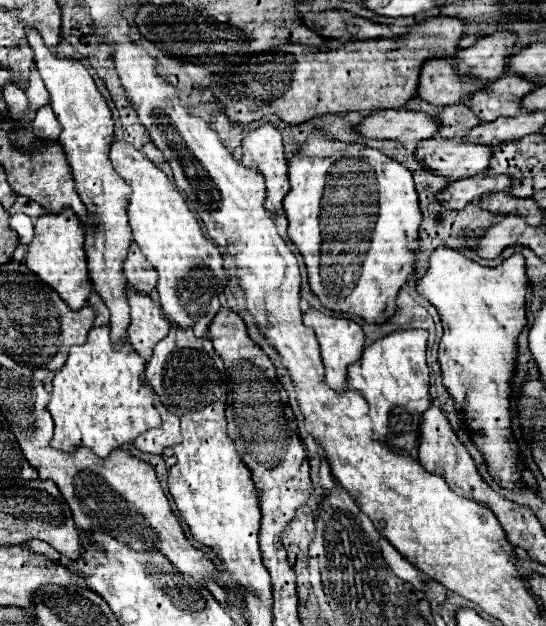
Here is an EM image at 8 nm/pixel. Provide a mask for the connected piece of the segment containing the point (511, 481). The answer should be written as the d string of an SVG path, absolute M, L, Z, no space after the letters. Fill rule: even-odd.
M439 246L429 254L429 268L423 278L417 280L417 292L425 296L439 312L443 322L443 338L439 342L439 364L443 372L443 384L455 400L455 408L463 412L467 424L479 436L473 436L473 442L485 456L491 476L501 482L505 488L515 488L521 480L519 474L519 452L509 440L509 382L515 368L517 336L527 324L525 318L525 294L527 294L527 276L525 276L525 258L515 252L501 266L481 266L475 260L469 260L463 252L449 246Z

